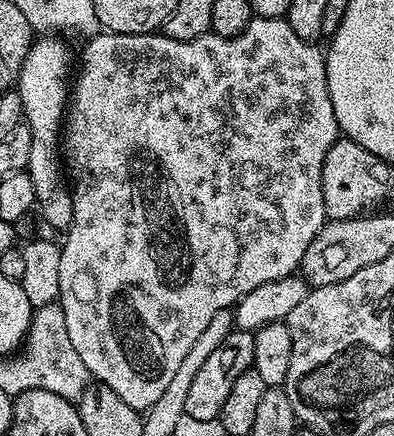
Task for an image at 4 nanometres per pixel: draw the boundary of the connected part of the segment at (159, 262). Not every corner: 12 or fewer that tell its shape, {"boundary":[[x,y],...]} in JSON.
{"boundary":[[104,31],[61,132],[73,350],[148,410],[290,276],[322,47]]}

